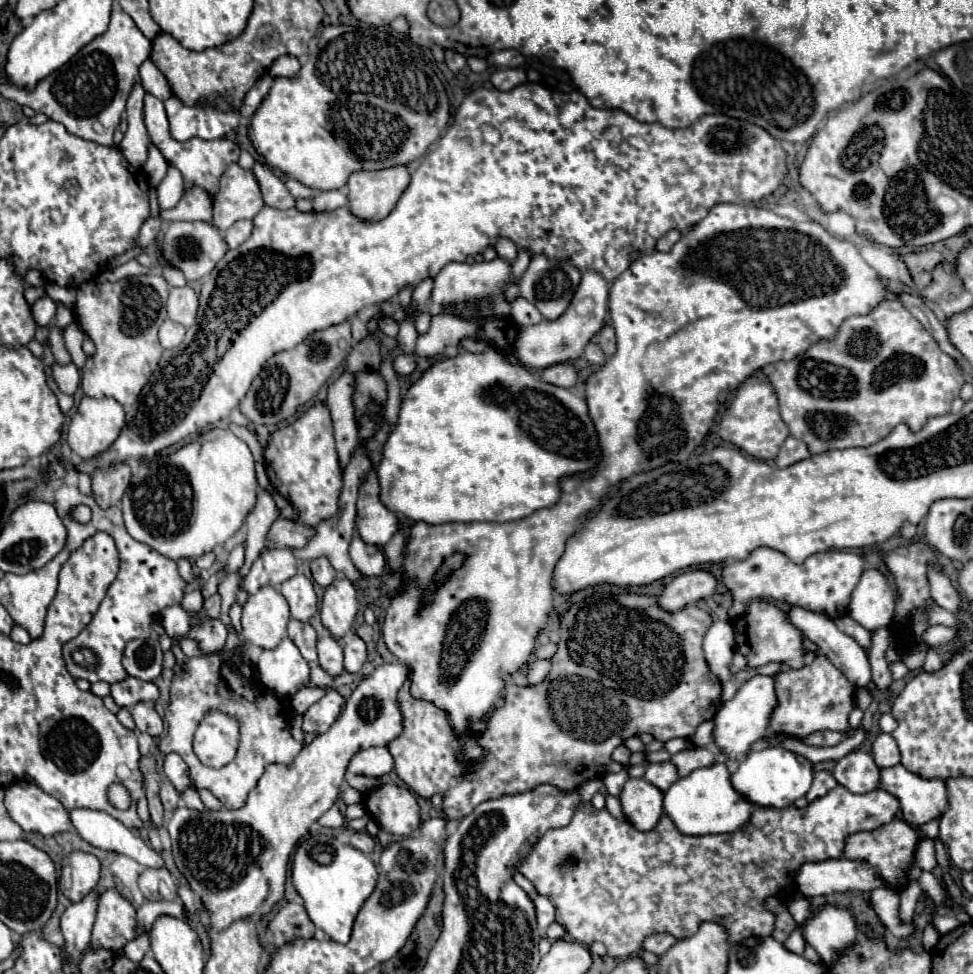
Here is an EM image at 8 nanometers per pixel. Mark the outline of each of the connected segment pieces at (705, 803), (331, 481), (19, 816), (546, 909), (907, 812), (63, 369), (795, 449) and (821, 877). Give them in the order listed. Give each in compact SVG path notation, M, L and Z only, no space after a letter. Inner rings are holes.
M714 764L710 768L694 770L694 774L688 774L686 778L678 778L668 792L664 792L664 814L672 818L676 828L682 834L700 836L700 834L724 834L724 832L736 832L746 826L752 804L736 794L736 790L730 784L730 774L724 764Z
M316 404L296 418L290 426L272 434L264 450L266 470L272 486L296 508L300 522L316 526L338 512L338 496L342 490L342 470L334 448L334 432L330 412L324 404Z
M16 782L16 784L8 786L6 796L4 796L4 804L6 804L6 810L12 816L12 820L18 822L24 832L40 832L42 836L54 836L54 834L72 830L70 814L60 804L60 800L46 794L42 788L38 788L32 782Z
M536 890L528 892L530 900L534 902L536 908L536 920L538 920L538 928L544 932L552 922L554 922L554 906L550 904L550 900L542 894L538 894Z
M902 764L880 772L880 788L896 796L902 818L910 826L922 826L948 808L942 780L924 780L918 774L908 772Z
M54 364L52 366L52 380L56 382L60 392L72 396L78 390L78 386L80 386L81 375L74 364L66 364L66 366Z
M788 436L786 442L782 444L778 456L776 456L776 466L778 468L788 468L788 466L792 466L792 464L796 464L796 462L808 458L808 456L810 456L810 452L808 452L806 444L802 440L796 440L796 438Z
M824 860L814 864L804 864L798 872L798 888L804 896L822 896L834 892L870 892L886 886L884 878L874 866L862 860Z

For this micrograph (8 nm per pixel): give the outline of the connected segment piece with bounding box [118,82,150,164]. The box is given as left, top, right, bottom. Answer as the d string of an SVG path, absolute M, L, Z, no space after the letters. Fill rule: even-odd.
M136 82L126 102L128 130L124 132L124 138L118 148L130 164L146 164L146 158L148 158L150 136L144 126L144 94L146 92L142 90L142 84Z

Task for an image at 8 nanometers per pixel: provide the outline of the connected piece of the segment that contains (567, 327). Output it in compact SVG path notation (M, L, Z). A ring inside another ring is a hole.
M584 270L578 290L574 292L574 298L570 306L566 308L566 314L558 318L558 322L538 322L534 326L522 326L518 330L518 336L514 340L516 354L520 358L520 364L526 368L548 368L562 362L574 362L584 356L584 346L592 340L592 336L604 326L606 318L606 306L608 306L608 282L598 274L596 270Z

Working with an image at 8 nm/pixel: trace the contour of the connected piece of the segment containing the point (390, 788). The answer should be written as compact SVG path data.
M380 784L370 792L364 792L362 804L370 816L380 824L380 828L394 836L410 836L420 826L420 806L414 796L404 786Z

